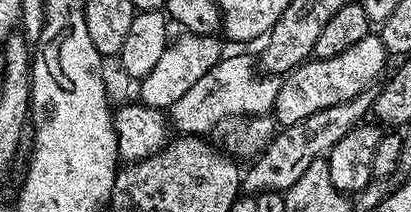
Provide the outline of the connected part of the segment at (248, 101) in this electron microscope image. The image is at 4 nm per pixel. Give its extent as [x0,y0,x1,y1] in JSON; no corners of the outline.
[166,56,280,134]

